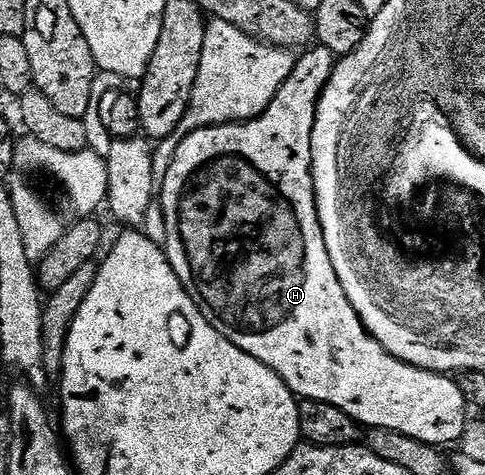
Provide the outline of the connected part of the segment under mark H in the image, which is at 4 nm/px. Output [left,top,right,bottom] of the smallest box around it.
[160,47,468,447]

